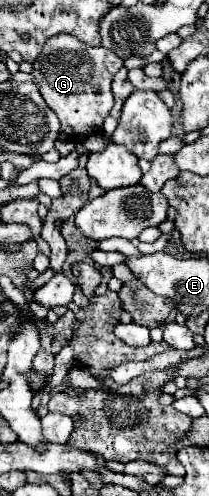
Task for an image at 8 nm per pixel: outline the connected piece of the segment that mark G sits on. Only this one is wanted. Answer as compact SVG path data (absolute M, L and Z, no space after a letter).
M59 34L45 42L39 58L33 62L31 74L43 100L57 114L61 130L69 136L87 136L103 130L103 120L113 106L111 80L121 66L123 60L111 50L105 50L103 46L83 46L79 38Z

